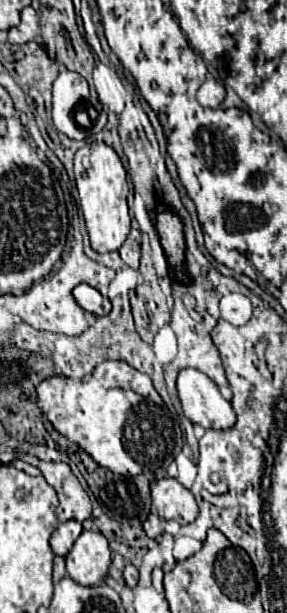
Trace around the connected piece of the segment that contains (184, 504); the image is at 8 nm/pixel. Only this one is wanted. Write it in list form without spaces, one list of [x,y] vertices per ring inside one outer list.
[[[162,478],[152,486],[152,508],[164,520],[176,520],[178,524],[194,522],[198,506],[190,490],[186,490],[176,478]]]

